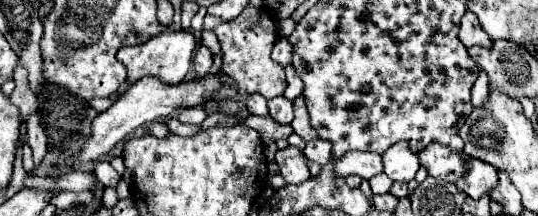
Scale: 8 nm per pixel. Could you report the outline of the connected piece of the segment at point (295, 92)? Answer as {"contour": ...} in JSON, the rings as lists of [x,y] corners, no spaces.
{"contour":[[[287,66],[285,74],[287,74],[287,88],[285,88],[283,96],[285,96],[287,100],[293,100],[293,98],[297,98],[297,96],[303,92],[303,86],[301,86],[303,82],[299,82],[299,78],[297,78],[297,74],[295,74],[295,68],[291,68],[291,66]]]}

